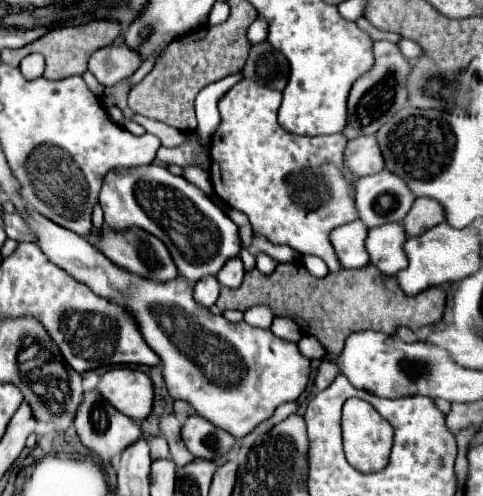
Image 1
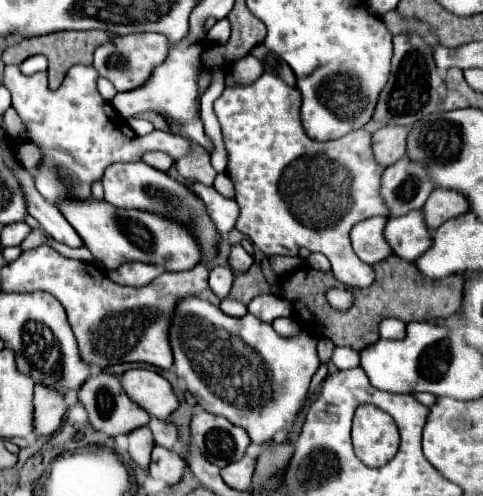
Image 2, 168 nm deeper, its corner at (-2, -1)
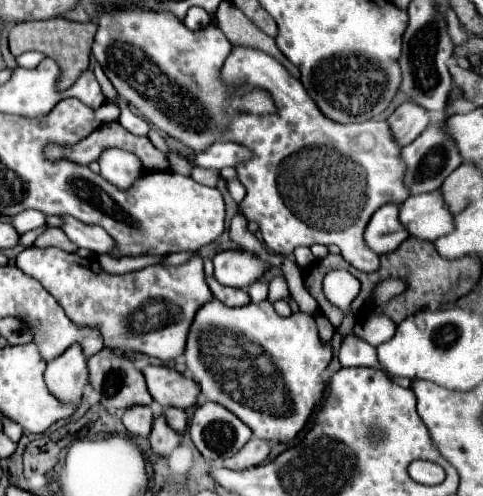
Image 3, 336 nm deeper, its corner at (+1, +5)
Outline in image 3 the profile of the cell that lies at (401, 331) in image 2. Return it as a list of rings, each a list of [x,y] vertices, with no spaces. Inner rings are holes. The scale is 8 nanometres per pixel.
[[[373,315],[367,321],[355,325],[355,335],[365,339],[369,345],[377,347],[377,345],[389,341],[395,335],[395,329],[397,329],[397,325],[389,317]]]

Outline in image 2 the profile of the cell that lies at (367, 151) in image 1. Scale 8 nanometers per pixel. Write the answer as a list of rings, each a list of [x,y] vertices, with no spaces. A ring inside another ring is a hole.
[[[386,125],[374,133],[374,157],[384,165],[392,165],[406,155],[406,139],[410,127]]]

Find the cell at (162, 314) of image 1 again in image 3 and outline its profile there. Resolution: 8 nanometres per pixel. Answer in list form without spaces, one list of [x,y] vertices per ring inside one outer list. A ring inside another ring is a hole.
[[[215,299],[195,313],[183,353],[191,379],[209,401],[231,409],[255,437],[281,443],[297,437],[321,399],[325,389],[321,373],[331,355],[331,345],[319,341],[313,315],[279,317],[269,301],[233,309]]]

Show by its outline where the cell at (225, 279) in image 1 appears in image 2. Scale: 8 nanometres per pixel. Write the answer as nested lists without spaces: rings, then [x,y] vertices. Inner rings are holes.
[[[234,245],[228,263],[230,263],[230,267],[232,267],[234,271],[248,271],[248,269],[252,267],[252,263],[254,263],[254,255],[246,253],[242,245]]]

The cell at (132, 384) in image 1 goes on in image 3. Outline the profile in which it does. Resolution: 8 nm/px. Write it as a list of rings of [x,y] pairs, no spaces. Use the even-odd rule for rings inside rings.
[[[147,365],[141,369],[141,373],[153,401],[157,401],[161,407],[187,409],[197,403],[197,383],[177,373],[175,369],[169,369],[165,365]]]

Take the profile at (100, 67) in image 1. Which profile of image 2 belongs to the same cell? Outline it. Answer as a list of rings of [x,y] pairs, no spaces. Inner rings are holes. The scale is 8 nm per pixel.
[[[134,33],[134,35],[112,35],[108,43],[100,45],[94,51],[94,67],[98,69],[100,77],[106,77],[116,91],[124,93],[124,91],[132,91],[136,87],[142,87],[152,71],[164,63],[164,59],[168,57],[168,39],[160,33]]]

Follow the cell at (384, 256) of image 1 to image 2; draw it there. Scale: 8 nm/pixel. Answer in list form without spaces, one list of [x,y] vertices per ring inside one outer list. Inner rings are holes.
[[[422,209],[388,219],[386,241],[394,255],[400,255],[406,261],[416,261],[426,249],[430,249],[432,231],[424,221]]]

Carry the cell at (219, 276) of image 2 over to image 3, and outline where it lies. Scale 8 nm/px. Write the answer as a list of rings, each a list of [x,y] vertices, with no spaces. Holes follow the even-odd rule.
[[[223,251],[213,257],[215,279],[227,287],[245,287],[261,277],[269,265],[245,251]]]

